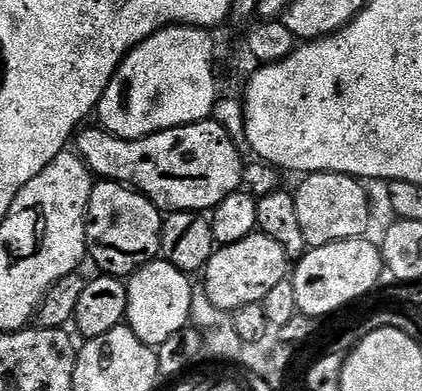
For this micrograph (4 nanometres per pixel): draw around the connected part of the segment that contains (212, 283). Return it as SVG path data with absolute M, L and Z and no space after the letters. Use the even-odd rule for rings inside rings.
M254 232L235 244L217 246L211 260L205 265L203 292L215 308L232 312L243 308L243 304L264 303L267 292L275 288L275 284L286 281L291 270L291 259L283 252L271 236Z

